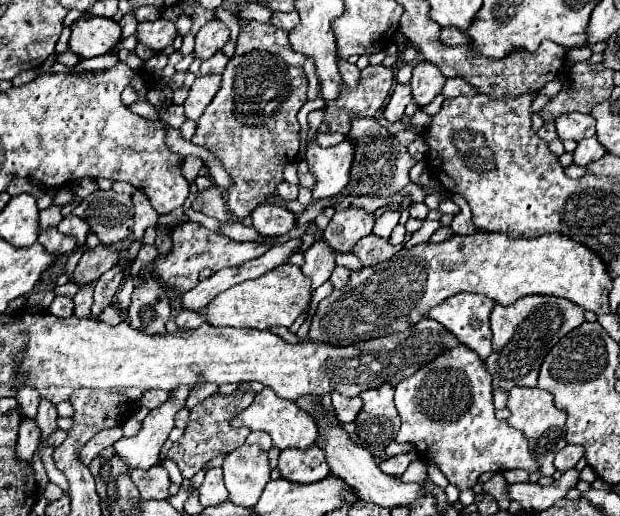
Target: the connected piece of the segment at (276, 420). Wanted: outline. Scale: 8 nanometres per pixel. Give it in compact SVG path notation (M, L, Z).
M263 388L261 392L257 392L253 404L247 410L243 410L235 420L231 420L231 426L233 428L247 426L251 430L267 432L273 440L273 446L277 446L279 450L285 450L285 448L301 448L303 450L307 446L315 444L315 440L317 440L315 418L311 414L307 414L305 410L301 410L295 402L279 398L271 388Z

